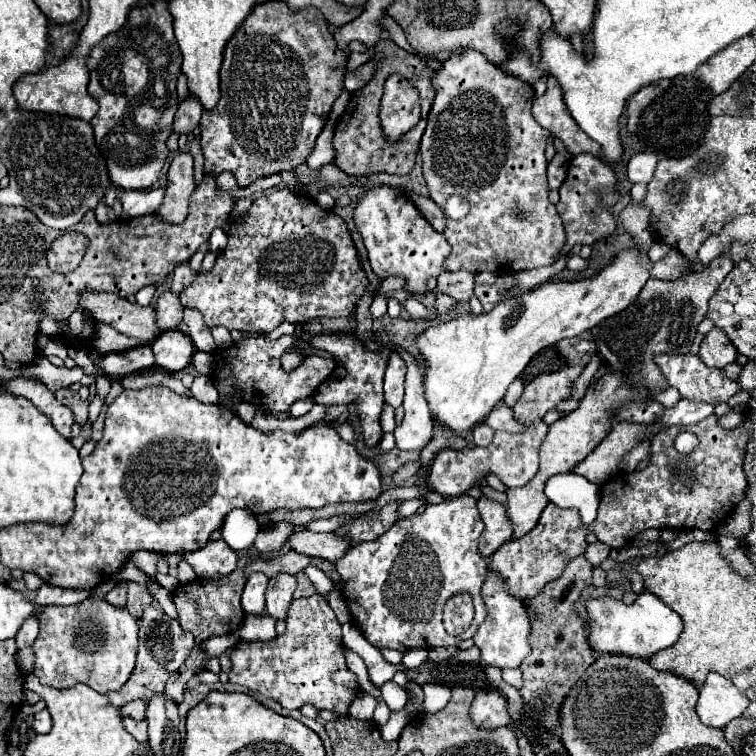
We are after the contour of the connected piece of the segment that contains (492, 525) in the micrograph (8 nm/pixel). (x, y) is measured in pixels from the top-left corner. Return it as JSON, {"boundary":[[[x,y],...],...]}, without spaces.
{"boundary":[[[480,498],[478,500],[478,512],[486,524],[482,536],[480,536],[480,552],[482,556],[494,554],[504,542],[512,538],[512,526],[506,516],[506,508],[500,502]]]}

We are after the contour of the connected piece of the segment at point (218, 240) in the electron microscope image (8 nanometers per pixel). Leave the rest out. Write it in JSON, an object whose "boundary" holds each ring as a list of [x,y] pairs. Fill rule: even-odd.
{"boundary":[[[216,228],[212,234],[210,234],[210,250],[214,252],[214,254],[220,254],[224,248],[226,248],[226,244],[228,244],[228,238],[226,238],[226,234],[224,234],[224,230],[222,228]]]}

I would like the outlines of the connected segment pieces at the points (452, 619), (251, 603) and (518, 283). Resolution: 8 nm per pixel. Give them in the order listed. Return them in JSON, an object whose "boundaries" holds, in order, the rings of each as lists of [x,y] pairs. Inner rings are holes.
{"boundaries":[[[[466,592],[452,596],[444,606],[444,626],[450,634],[462,634],[472,622],[472,600]]],[[[254,572],[242,592],[242,608],[246,614],[264,614],[264,594],[268,578],[262,572]]],[[[562,254],[552,266],[534,268],[534,270],[524,270],[524,272],[512,274],[514,276],[514,290],[530,290],[530,288],[550,280],[552,276],[556,276],[560,270],[566,268],[566,260],[568,260],[568,254]]]]}

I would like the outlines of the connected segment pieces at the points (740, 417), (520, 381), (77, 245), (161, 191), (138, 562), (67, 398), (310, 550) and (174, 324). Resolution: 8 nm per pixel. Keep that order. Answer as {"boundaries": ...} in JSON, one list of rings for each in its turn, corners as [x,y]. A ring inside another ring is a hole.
{"boundaries":[[[[728,412],[728,414],[724,414],[724,416],[718,418],[718,424],[724,430],[732,430],[732,428],[736,428],[742,422],[744,422],[744,414],[740,414],[740,412]]],[[[518,376],[512,384],[510,384],[510,388],[508,388],[508,392],[506,392],[506,396],[504,396],[504,402],[506,402],[506,406],[514,406],[514,402],[522,396],[522,390],[524,390],[524,378],[522,376]]],[[[66,232],[56,238],[48,250],[48,266],[52,272],[74,272],[86,250],[86,236],[78,232]]],[[[156,188],[150,192],[120,192],[122,198],[122,218],[136,218],[144,214],[154,214],[162,200],[164,200],[166,188]]],[[[140,550],[140,552],[134,552],[132,562],[134,562],[136,568],[140,568],[142,572],[146,572],[148,576],[156,576],[158,574],[158,560],[160,558],[162,558],[162,554]]],[[[60,388],[54,392],[54,396],[58,402],[62,402],[64,406],[68,406],[74,412],[74,418],[80,426],[84,426],[88,422],[88,402],[84,402],[76,390]]],[[[298,530],[288,538],[292,550],[306,554],[306,556],[318,556],[330,562],[340,560],[346,556],[346,552],[352,548],[348,538],[336,536],[334,532],[330,534],[316,534],[310,530]]],[[[162,292],[156,300],[156,322],[162,330],[170,330],[170,328],[178,328],[178,324],[182,322],[182,312],[184,306],[180,302],[180,296],[174,292]]]]}

